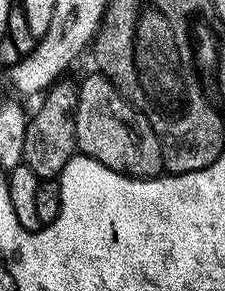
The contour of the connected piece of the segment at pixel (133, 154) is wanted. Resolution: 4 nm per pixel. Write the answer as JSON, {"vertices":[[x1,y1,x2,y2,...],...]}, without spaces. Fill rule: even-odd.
{"vertices":[[99,71,93,74,93,77,86,78,78,85,80,102,76,108,76,144,79,152,124,177,133,177,136,181,157,180,166,169,165,149,160,146,160,136,154,131,151,120,116,90,116,84,109,77]]}

